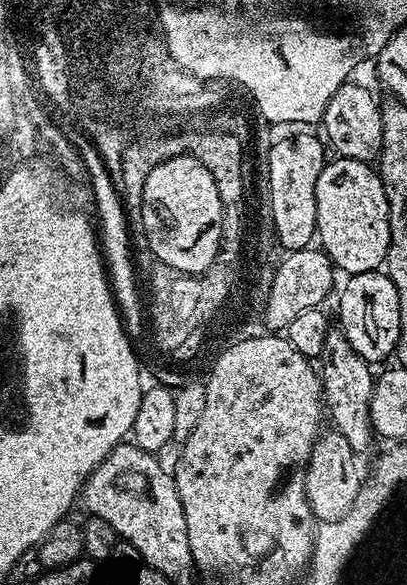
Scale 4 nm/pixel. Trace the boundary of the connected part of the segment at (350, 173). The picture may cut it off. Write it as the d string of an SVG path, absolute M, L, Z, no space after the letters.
M346 157L330 160L315 183L315 203L320 248L340 272L371 273L386 264L391 239L389 204L378 170L370 162Z

